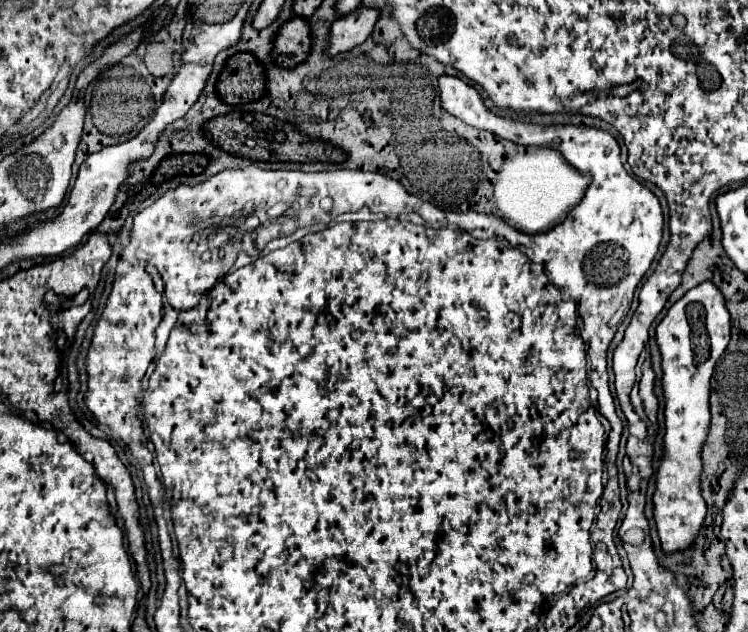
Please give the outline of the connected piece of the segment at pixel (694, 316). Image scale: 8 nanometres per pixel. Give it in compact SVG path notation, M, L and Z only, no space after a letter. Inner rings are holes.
M701 282L677 300L667 316L657 326L657 346L663 368L663 398L665 398L665 438L663 456L655 478L653 518L657 524L663 554L675 554L693 546L699 536L707 504L701 496L701 450L711 428L709 394L711 376L717 360L725 352L731 338L731 320L725 308L723 294L713 282ZM693 332L693 348L691 348Z

